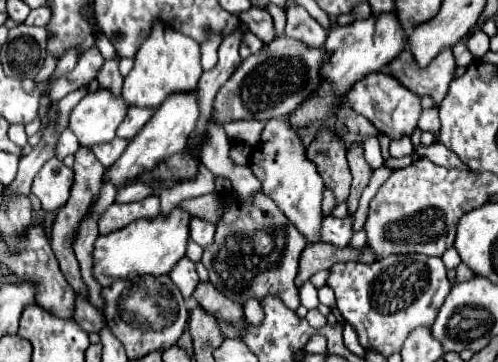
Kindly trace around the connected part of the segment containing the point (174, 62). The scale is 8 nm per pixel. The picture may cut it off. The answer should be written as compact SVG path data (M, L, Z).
M155 24L151 36L141 44L135 56L133 70L125 78L123 100L127 106L157 110L167 96L179 92L193 92L201 74L203 70L199 64L199 44L169 26Z

